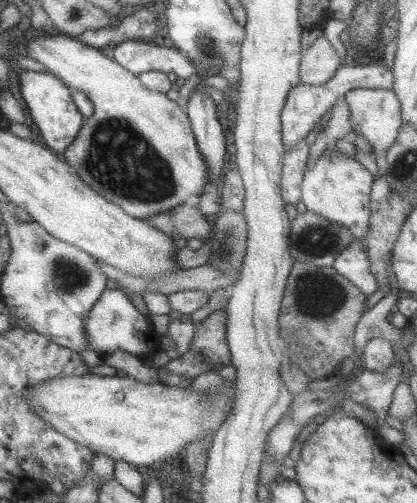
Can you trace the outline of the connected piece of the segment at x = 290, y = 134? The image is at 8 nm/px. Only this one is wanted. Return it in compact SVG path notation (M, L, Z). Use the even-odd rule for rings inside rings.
M377 59L363 65L348 66L341 64L334 73L334 76L319 85L307 85L298 82L288 91L282 112L280 113L281 122L281 143L283 148L290 148L298 144L299 140L313 129L324 114L333 104L353 88L386 88L391 89L394 82L392 69L384 67Z

